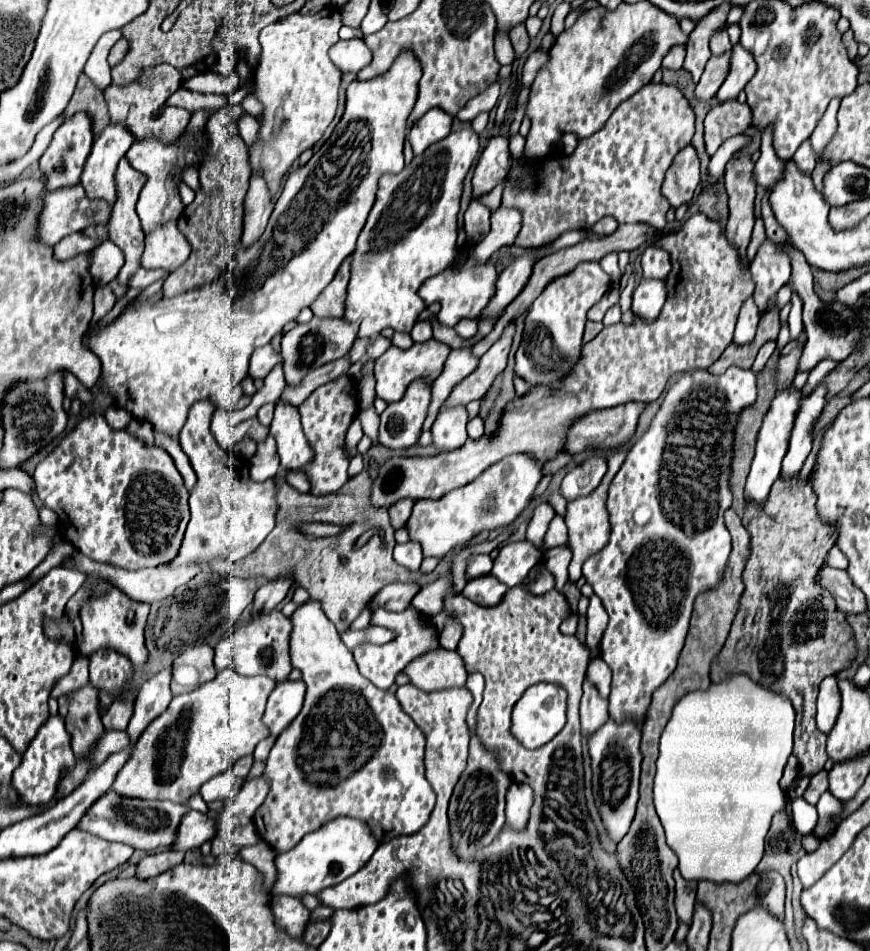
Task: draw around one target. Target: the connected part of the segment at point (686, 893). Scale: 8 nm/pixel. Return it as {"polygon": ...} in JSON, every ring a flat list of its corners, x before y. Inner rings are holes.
{"polygon":[[678,869,674,871,674,881,676,881,676,913,678,913,678,919,690,925,692,911,696,905,696,881,686,881]]}

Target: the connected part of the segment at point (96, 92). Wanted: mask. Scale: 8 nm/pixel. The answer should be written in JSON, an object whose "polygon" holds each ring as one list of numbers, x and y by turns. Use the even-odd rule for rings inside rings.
{"polygon":[[80,73,76,91,74,91,74,95,72,95,72,99,70,99,68,107,66,107,66,119,72,113,78,113,78,111,86,111,92,117,94,135,100,135,100,131,110,123,102,91,84,73]]}

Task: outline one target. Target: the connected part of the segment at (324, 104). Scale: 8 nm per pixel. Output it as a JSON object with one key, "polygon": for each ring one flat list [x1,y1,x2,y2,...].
{"polygon":[[326,7,316,15,294,13,278,19,266,25,258,35,262,55,254,69,254,79,260,85,256,99,264,105,264,113,260,139,250,149,250,165,252,171,262,173,272,195,276,195,288,167,324,135,336,115,342,73,330,61,328,49,338,43,340,27,340,11,336,7]]}

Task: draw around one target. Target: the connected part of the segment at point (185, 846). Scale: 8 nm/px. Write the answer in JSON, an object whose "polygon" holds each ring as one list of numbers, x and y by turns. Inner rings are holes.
{"polygon":[[188,809,188,817,184,817,184,823,178,831,178,841,174,849,178,851,190,851,196,847,202,847,206,841,212,841,218,833,218,823,208,819,206,815]]}

